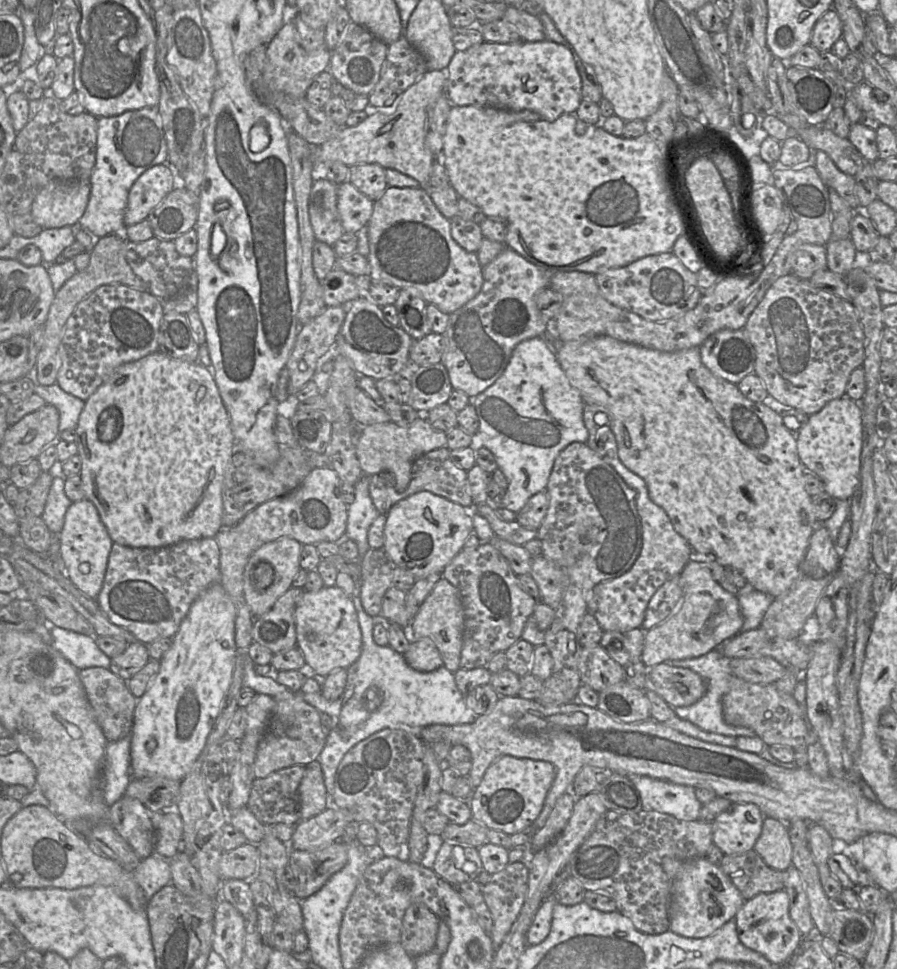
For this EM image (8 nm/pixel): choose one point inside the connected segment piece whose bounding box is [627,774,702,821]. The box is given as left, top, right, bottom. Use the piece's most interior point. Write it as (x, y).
(680, 801)

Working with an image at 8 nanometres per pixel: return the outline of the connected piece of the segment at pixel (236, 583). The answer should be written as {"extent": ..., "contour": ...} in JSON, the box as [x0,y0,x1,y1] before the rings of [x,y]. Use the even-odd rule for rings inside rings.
{"extent":[214,468,349,649],"contour":[[[313,468],[297,489],[282,497],[260,504],[237,524],[231,527],[223,527],[214,537],[220,549],[221,584],[236,608],[235,643],[237,648],[248,649],[253,642],[253,626],[256,618],[253,617],[243,592],[244,569],[251,554],[263,544],[282,536],[293,538],[302,545],[315,545],[322,541],[339,543],[346,537],[345,530],[349,506],[343,500],[341,485],[342,481],[333,469]]]}

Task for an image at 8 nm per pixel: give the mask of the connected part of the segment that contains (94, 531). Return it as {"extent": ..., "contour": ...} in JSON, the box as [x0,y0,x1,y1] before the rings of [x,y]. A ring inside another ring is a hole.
{"extent":[59,499,113,600],"contour":[[[82,499],[73,502],[66,512],[59,536],[60,554],[66,572],[73,584],[89,598],[97,600],[102,590],[113,541],[92,501]]]}

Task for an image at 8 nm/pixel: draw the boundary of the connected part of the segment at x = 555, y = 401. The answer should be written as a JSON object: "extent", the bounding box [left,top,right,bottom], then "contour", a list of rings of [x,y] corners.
{"extent":[470,337,589,513],"contour":[[[534,337],[520,342],[514,348],[503,374],[482,393],[478,394],[473,398],[470,398],[470,404],[474,406],[479,419],[478,431],[475,434],[477,441],[476,445],[484,446],[492,452],[496,459],[498,469],[503,472],[503,474],[508,480],[508,488],[501,501],[501,507],[509,509],[515,513],[518,513],[525,506],[530,497],[532,497],[536,493],[547,490],[547,485],[554,466],[554,462],[559,456],[559,454],[562,452],[562,450],[564,450],[564,448],[566,448],[569,444],[573,442],[586,443],[589,438],[589,433],[583,420],[583,411],[585,406],[584,400],[581,397],[579,391],[570,384],[566,374],[564,373],[557,359],[555,350],[552,347],[550,341],[548,340],[548,337]]]}

